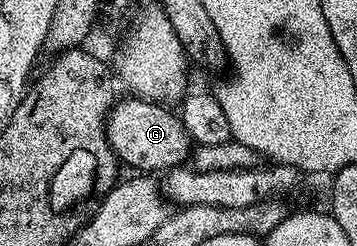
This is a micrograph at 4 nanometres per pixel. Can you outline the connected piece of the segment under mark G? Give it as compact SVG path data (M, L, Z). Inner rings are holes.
M138 96L120 97L105 121L107 142L120 163L132 166L135 172L166 172L184 165L190 159L193 143L183 126L183 119L166 105L149 102Z

